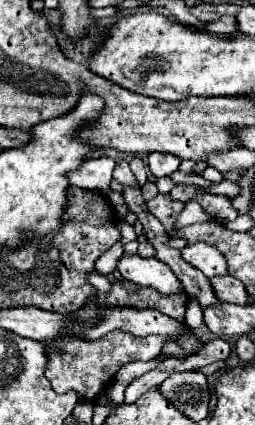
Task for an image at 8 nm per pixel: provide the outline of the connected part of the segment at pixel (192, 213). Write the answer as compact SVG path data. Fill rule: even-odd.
M188 201L186 205L188 205L188 207L184 207L184 211L180 213L178 227L192 225L194 221L215 221L198 203L196 203L196 201Z

